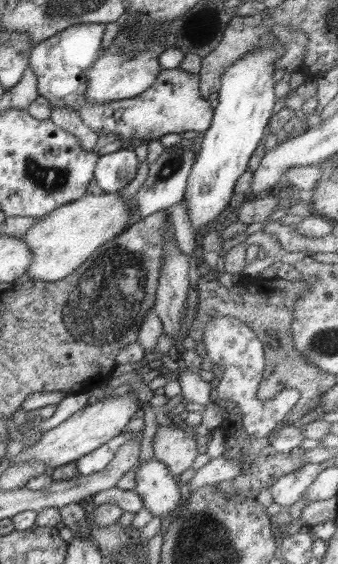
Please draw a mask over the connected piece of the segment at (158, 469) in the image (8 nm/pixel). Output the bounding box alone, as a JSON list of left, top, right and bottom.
[135,459,181,523]

